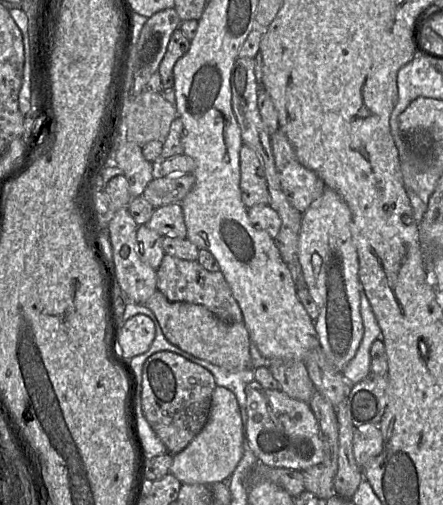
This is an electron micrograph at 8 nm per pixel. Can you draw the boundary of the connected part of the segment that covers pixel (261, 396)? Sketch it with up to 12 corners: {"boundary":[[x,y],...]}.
{"boundary":[[255,380],[246,440],[259,463],[303,471],[324,462],[308,403]]}

